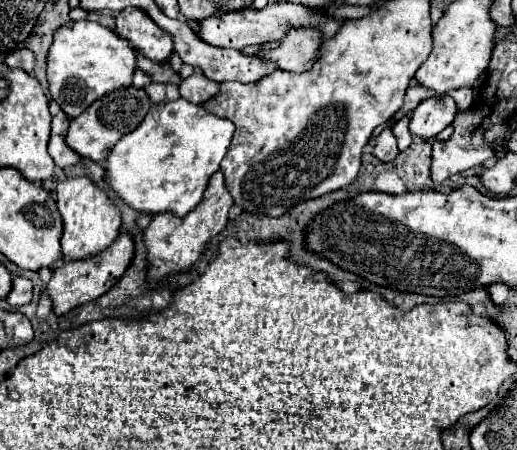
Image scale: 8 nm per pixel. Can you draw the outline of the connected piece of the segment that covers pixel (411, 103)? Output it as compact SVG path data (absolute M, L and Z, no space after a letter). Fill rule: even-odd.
M409 86L407 94L405 94L405 104L401 106L401 110L396 112L390 120L399 121L405 114L411 114L417 108L419 102L423 102L425 98L431 98L431 96L441 96L441 94L437 94L437 92L433 92L433 90L425 88L425 86L415 86L415 88Z

